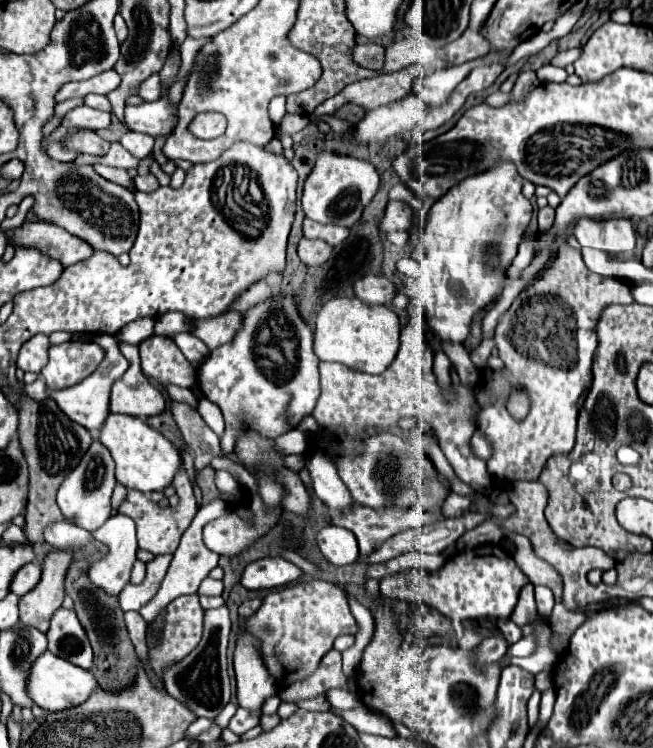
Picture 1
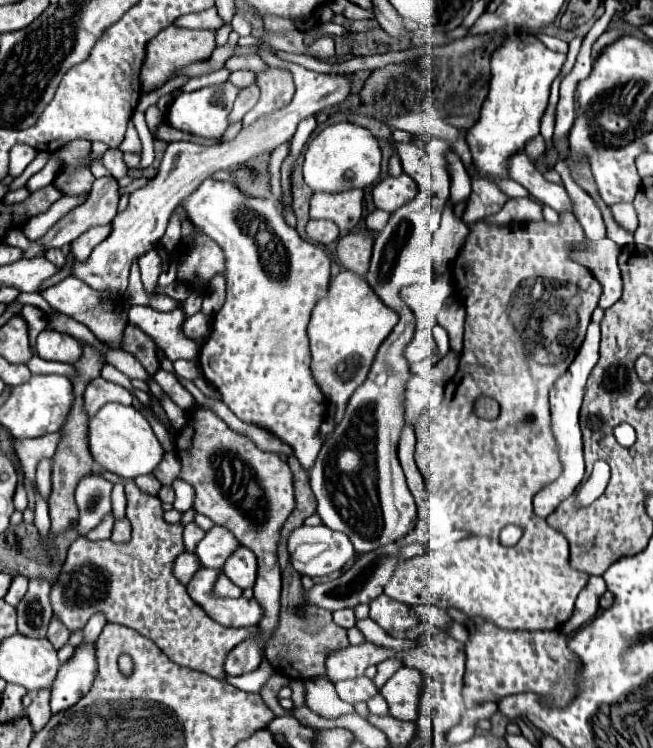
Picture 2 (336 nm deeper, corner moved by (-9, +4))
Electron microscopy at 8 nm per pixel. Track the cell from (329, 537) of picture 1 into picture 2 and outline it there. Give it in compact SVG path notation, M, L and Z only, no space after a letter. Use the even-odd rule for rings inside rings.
M320 524L320 526L300 526L290 534L288 540L288 552L290 552L290 562L292 566L304 574L304 576L328 576L332 572L342 570L356 554L350 538L346 538L344 532L336 532L330 530L328 526Z

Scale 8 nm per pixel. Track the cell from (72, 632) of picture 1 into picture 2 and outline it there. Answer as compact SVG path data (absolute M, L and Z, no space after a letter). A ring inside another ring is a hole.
M80 642L72 654L72 658L60 666L58 678L54 682L50 708L52 712L60 712L70 708L78 698L88 694L96 678L96 644Z

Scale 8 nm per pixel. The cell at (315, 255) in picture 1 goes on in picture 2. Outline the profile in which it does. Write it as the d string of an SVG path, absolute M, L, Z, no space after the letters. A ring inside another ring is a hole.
M310 220L306 224L306 234L310 240L314 240L318 244L330 244L330 242L338 240L338 236L340 236L338 226L334 226L334 222L326 222L326 220Z

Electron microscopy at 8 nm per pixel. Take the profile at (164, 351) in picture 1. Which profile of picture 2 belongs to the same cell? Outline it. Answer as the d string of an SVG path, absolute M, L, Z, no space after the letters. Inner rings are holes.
M198 312L194 316L188 316L182 324L182 334L194 342L202 342L204 336L210 334L210 320L206 314Z

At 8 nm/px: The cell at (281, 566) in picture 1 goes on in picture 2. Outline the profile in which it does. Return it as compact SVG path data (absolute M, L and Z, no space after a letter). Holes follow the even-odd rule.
M240 546L230 560L226 560L222 572L240 588L252 588L256 582L256 572L258 572L258 564L256 564L256 556L252 550L246 550L244 546Z

